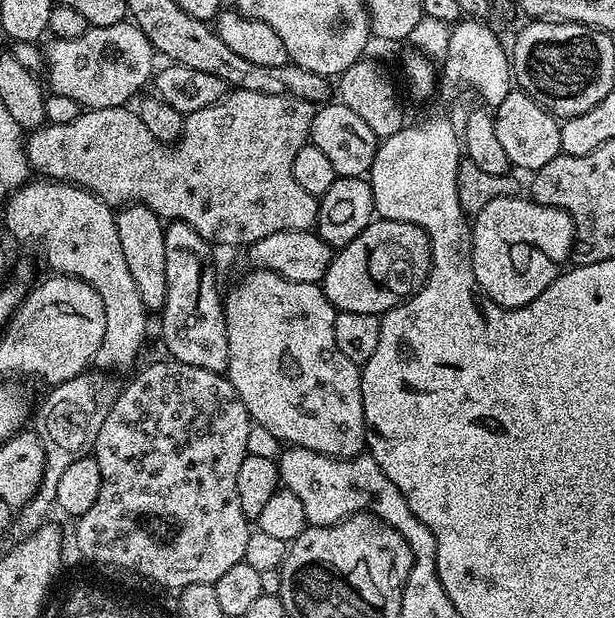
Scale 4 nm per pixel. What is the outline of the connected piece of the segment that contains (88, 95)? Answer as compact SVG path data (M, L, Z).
M132 21L124 23L116 23L115 25L107 25L106 27L90 27L87 33L83 33L83 37L71 37L70 39L53 39L49 48L43 51L43 67L47 72L49 70L49 83L47 79L47 87L52 94L62 95L63 97L71 97L75 101L79 101L82 108L94 111L95 109L107 109L108 107L123 107L130 101L129 98L144 85L145 82L152 80L155 75L155 66L153 67L153 59L155 60L155 52L151 41L147 41L147 37L137 28L137 24Z

